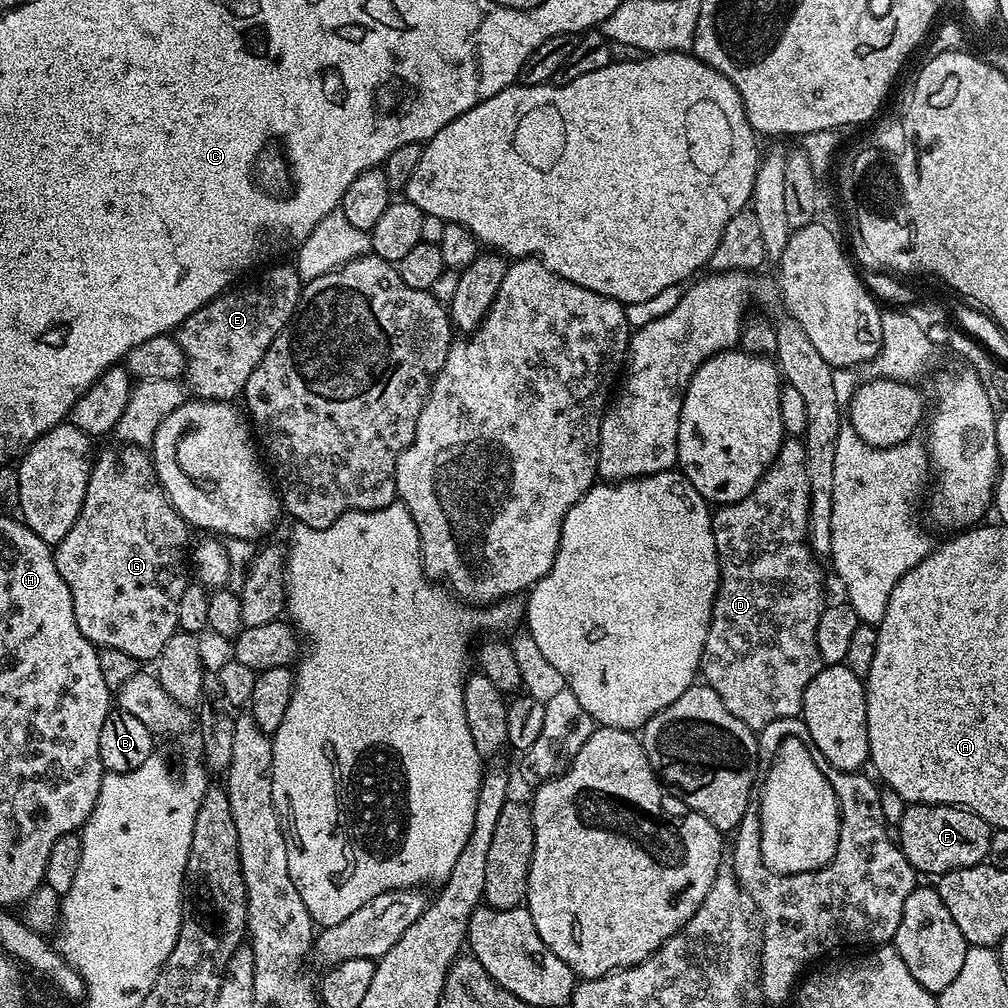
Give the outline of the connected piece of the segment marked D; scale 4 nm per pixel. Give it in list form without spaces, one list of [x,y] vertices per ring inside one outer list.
[[[788,438],[758,486],[754,486],[746,498],[717,507],[712,513],[720,585],[714,598],[700,672],[703,683],[709,684],[714,694],[722,698],[722,706],[754,730],[765,728],[775,720],[799,717],[806,686],[810,686],[810,678],[814,678],[822,667],[818,654],[818,622],[826,607],[824,572],[820,569],[821,561],[808,544],[809,510],[810,478],[806,472],[806,450],[799,439]]]

